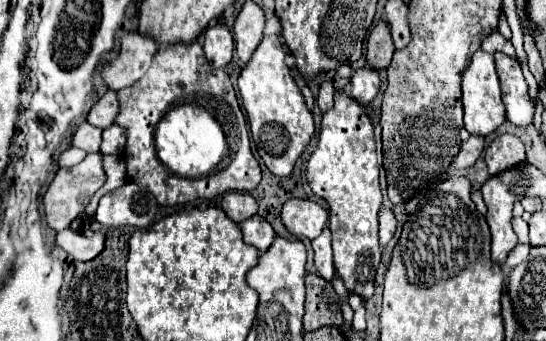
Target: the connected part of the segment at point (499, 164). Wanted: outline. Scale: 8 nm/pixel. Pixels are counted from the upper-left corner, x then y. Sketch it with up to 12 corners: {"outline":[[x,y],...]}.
{"outline":[[515,135],[489,145],[489,175],[525,163],[525,147]]}

